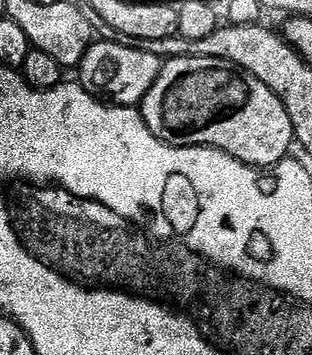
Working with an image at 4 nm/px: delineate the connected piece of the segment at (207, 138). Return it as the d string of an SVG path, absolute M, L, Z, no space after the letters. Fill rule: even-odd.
M178 57L167 60L160 68L158 81L154 81L138 110L150 133L163 143L169 143L171 147L216 147L247 167L274 169L289 158L291 151L288 150L294 147L296 131L292 127L290 113L286 113L286 105L282 105L282 101L274 97L258 77L225 59Z

